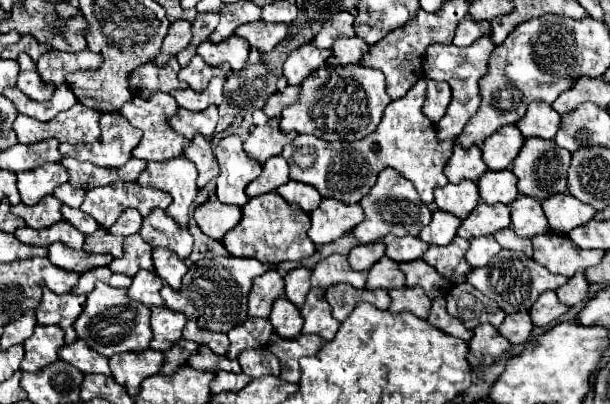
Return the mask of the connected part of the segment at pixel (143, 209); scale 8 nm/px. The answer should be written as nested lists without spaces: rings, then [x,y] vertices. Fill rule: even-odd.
[[[120,181],[120,183],[88,189],[80,209],[86,211],[90,217],[94,217],[98,221],[98,225],[110,227],[112,223],[116,223],[116,219],[122,215],[124,209],[136,209],[142,217],[148,217],[154,209],[168,209],[170,203],[172,203],[172,197],[164,191],[150,189],[150,187],[140,187],[136,181]]]

